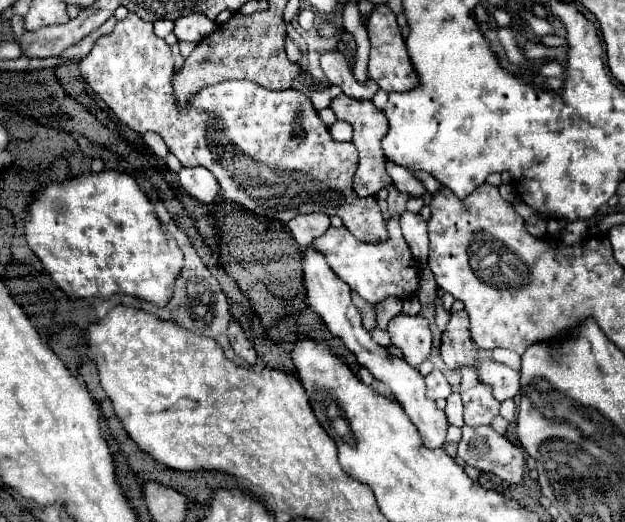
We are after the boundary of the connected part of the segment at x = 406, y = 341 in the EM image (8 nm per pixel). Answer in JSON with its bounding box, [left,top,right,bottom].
[387,313,431,369]

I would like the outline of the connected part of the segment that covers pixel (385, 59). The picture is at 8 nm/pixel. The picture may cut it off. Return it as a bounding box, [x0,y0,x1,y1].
[367,7,419,93]

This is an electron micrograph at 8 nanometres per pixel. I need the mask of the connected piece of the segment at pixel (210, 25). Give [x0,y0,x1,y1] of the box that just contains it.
[175,13,217,43]

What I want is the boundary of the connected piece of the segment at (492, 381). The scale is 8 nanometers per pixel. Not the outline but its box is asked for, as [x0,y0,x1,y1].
[477,359,520,401]

